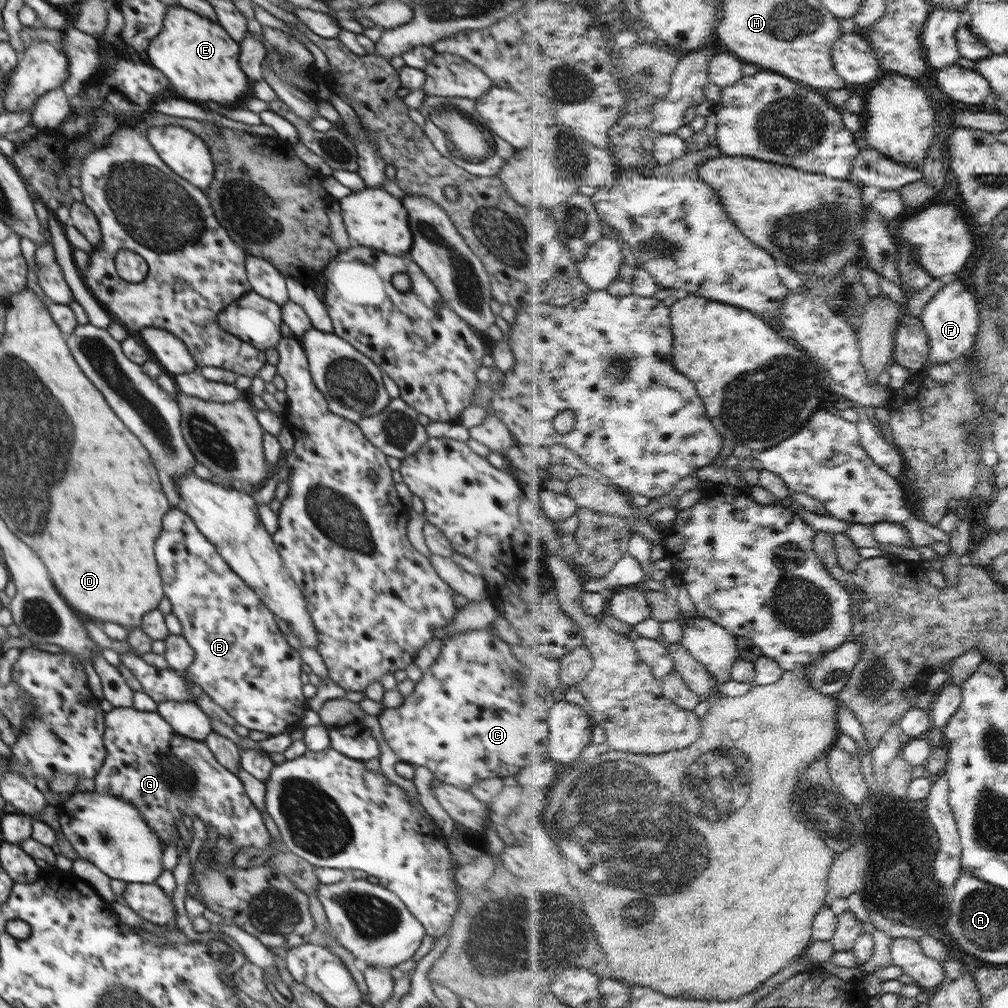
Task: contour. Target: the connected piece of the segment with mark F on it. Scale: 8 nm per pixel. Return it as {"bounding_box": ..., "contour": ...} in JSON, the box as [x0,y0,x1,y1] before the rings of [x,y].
{"bounding_box":[920,280,981,373],"contour":[[[954,280],[945,285],[926,305],[920,315],[930,333],[930,364],[924,373],[933,366],[947,364],[972,355],[975,341],[981,329],[979,302],[972,288],[964,280]]]}

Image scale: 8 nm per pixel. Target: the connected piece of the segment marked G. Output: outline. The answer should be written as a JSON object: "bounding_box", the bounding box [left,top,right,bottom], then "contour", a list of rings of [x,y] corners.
{"bounding_box":[93,706,270,850],"contour":[[[133,706],[114,707],[105,713],[103,743],[107,755],[98,774],[93,778],[94,790],[100,794],[119,796],[138,808],[146,824],[160,837],[162,846],[165,847],[176,839],[179,833],[176,829],[176,820],[182,819],[182,816],[187,814],[200,818],[207,826],[212,826],[216,834],[228,837],[239,850],[244,847],[252,849],[268,847],[270,834],[262,821],[260,811],[245,793],[243,782],[216,760],[204,741],[192,740],[178,734],[156,710],[141,711]]]}

